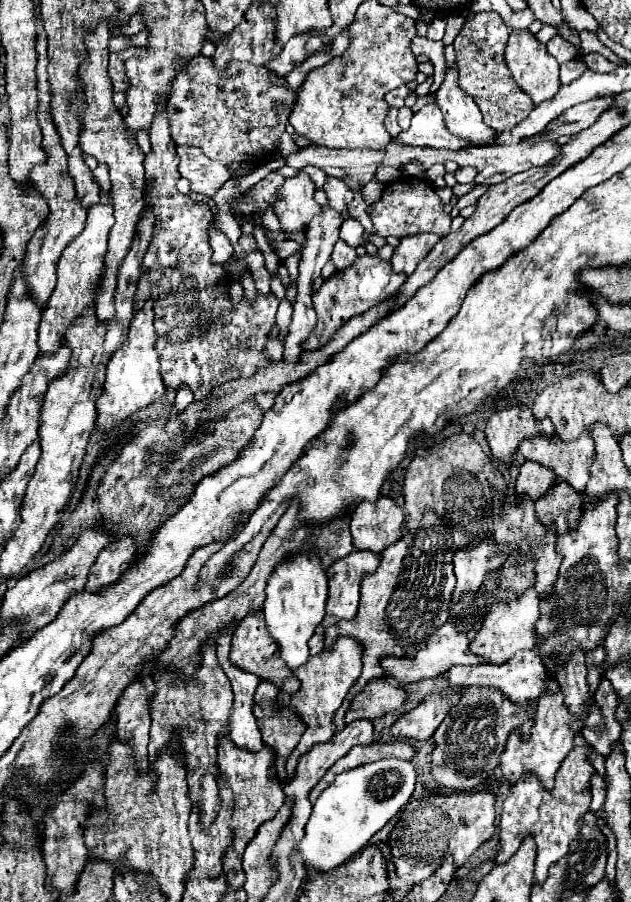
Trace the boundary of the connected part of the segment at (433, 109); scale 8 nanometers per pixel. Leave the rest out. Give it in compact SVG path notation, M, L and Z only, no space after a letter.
M435 103L423 105L411 119L411 127L401 131L395 137L395 143L401 145L419 145L419 147L439 147L439 149L465 149L471 141L463 141L447 131L443 123L443 113Z

